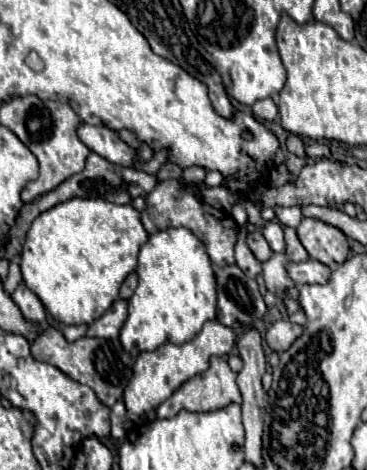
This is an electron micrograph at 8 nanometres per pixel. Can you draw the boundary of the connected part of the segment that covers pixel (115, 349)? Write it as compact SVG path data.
M49 328L43 334L39 334L37 340L31 344L31 352L37 360L57 366L75 382L91 386L97 398L107 406L113 406L117 400L123 398L123 390L127 388L127 382L131 380L135 366L135 358L127 350L123 350L119 342L87 338L87 336L79 338L77 342L67 342L63 334L55 328Z

